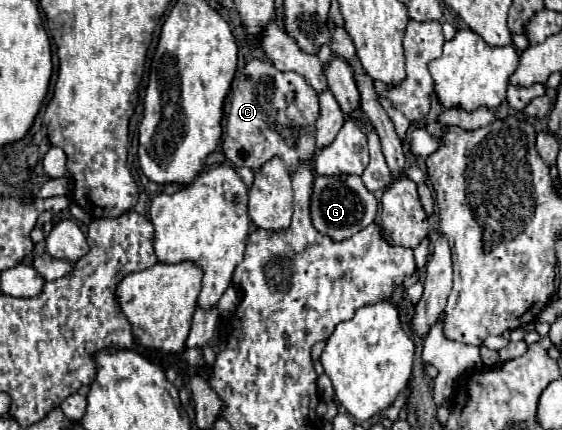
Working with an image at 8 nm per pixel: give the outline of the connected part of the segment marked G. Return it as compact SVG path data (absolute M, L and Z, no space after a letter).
M357 175L343 177L315 177L313 193L311 193L311 221L317 231L329 235L333 241L351 239L355 233L365 229L375 221L377 215L377 199L363 185Z

